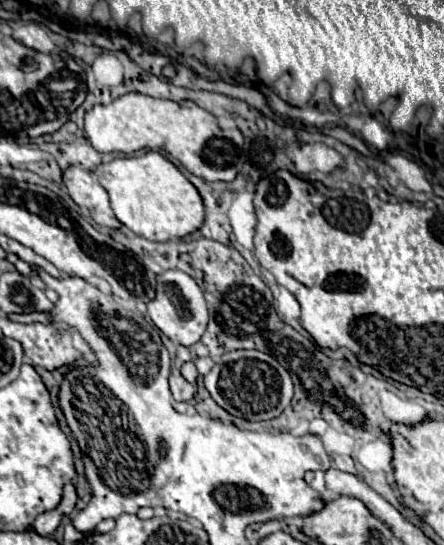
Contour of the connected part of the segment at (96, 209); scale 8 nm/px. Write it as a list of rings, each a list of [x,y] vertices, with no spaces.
[[[69,167],[63,173],[63,183],[71,195],[71,199],[99,225],[121,229],[123,225],[115,217],[107,191],[99,185],[95,173],[79,171],[79,167]]]

